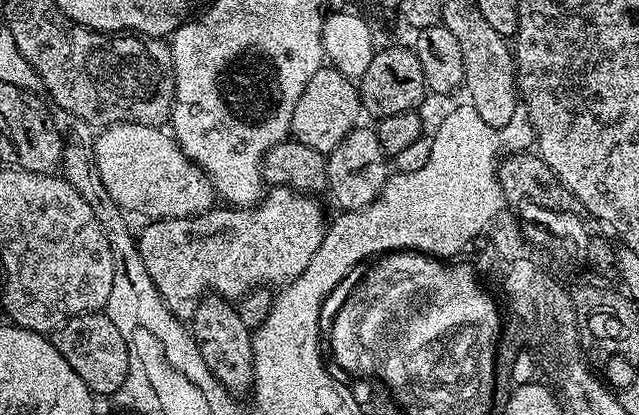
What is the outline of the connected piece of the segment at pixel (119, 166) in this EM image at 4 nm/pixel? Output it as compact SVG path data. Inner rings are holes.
M114 123L103 128L96 135L94 161L98 177L102 177L102 185L114 202L133 216L145 215L148 221L199 217L213 210L212 202L218 199L207 173L160 127Z

